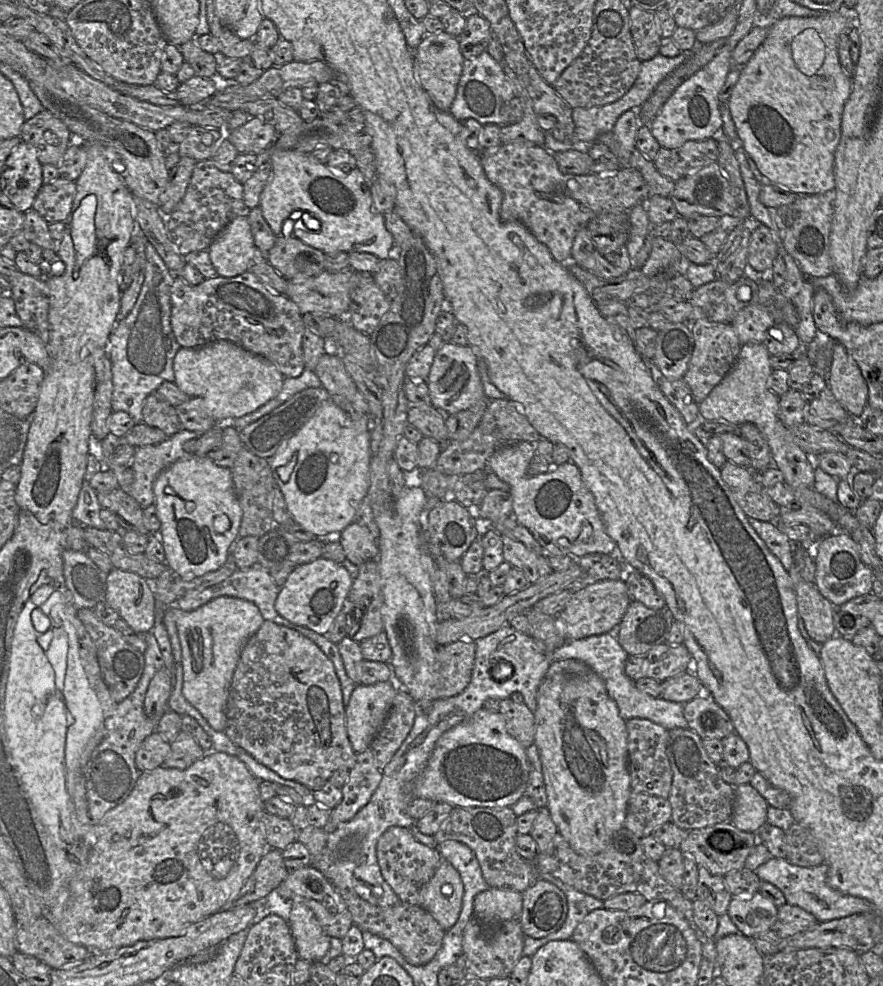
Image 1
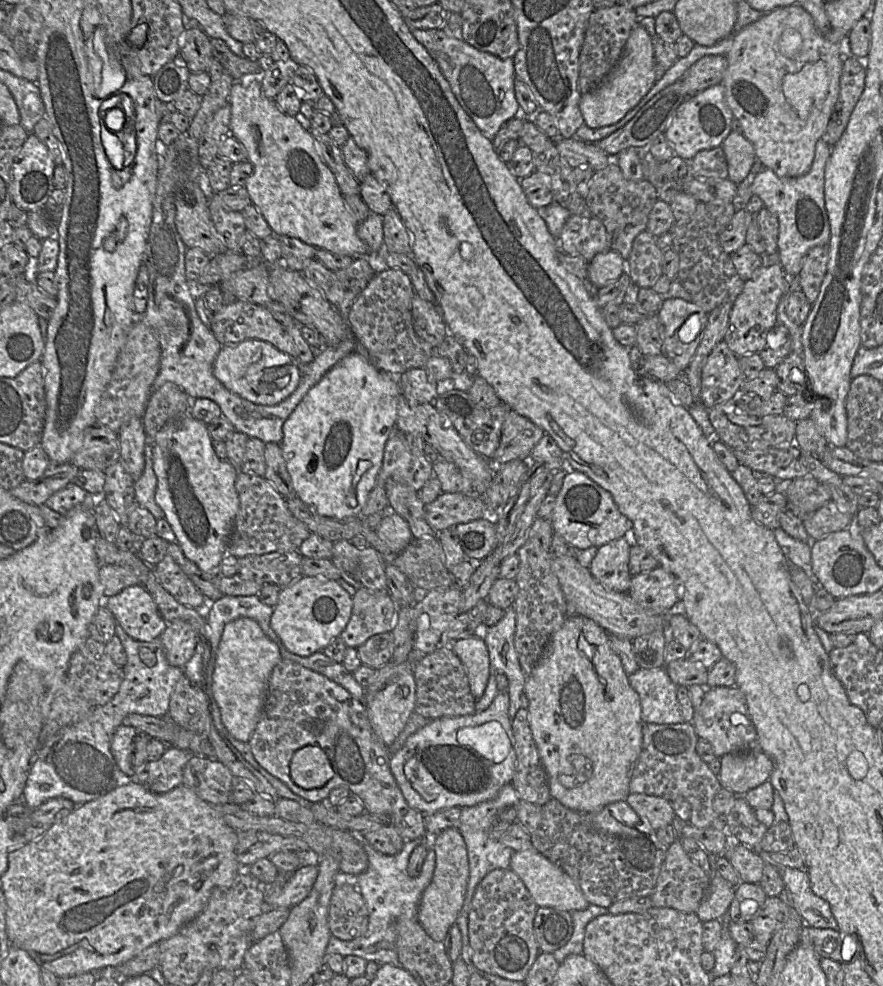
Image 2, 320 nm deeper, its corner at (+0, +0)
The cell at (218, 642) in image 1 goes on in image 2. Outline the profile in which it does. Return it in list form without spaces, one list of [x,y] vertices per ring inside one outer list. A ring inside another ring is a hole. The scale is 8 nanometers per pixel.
[[[242,617],[224,626],[213,668],[212,694],[220,709],[223,725],[235,739],[242,742],[250,740],[262,715],[272,670],[281,659],[278,646],[263,633],[256,621]]]

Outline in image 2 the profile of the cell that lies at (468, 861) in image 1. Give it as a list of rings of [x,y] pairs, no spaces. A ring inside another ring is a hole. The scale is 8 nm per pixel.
[[[511,783],[506,784],[501,788],[495,798],[481,802],[475,806],[463,807],[461,808],[461,816],[459,819],[458,830],[461,833],[467,848],[468,863],[469,863],[469,878],[467,889],[464,897],[464,902],[462,908],[458,914],[455,921],[461,932],[462,939],[462,949],[461,949],[461,959],[467,964],[467,966],[473,966],[471,957],[472,950],[469,944],[468,935],[468,921],[469,912],[471,908],[471,903],[473,896],[475,894],[476,888],[481,880],[491,871],[501,868],[509,869],[511,856],[514,850],[503,845],[499,840],[492,839],[488,835],[490,826],[494,822],[494,819],[498,818],[498,812],[505,807],[517,806],[520,798],[515,791]]]

